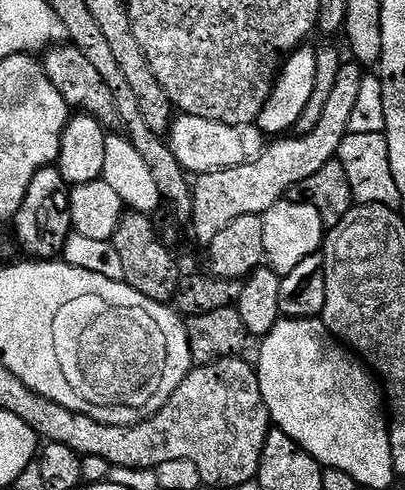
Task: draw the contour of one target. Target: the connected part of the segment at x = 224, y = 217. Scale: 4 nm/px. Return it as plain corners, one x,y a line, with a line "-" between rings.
356,63
342,64
335,87
324,105
323,115
310,134
296,139
285,135
280,139
270,140
254,161
248,161
239,167
202,173
192,182
194,213
191,229
194,239
201,247
208,247
211,239
215,239
215,235
219,235
219,231
223,231
223,227
227,227
231,219
239,219
239,215
259,217
271,211
275,203
292,194
289,193
292,189
294,192
304,181
311,179
315,171
320,171
328,161
336,158
343,139
350,132
351,114
365,76
362,66

